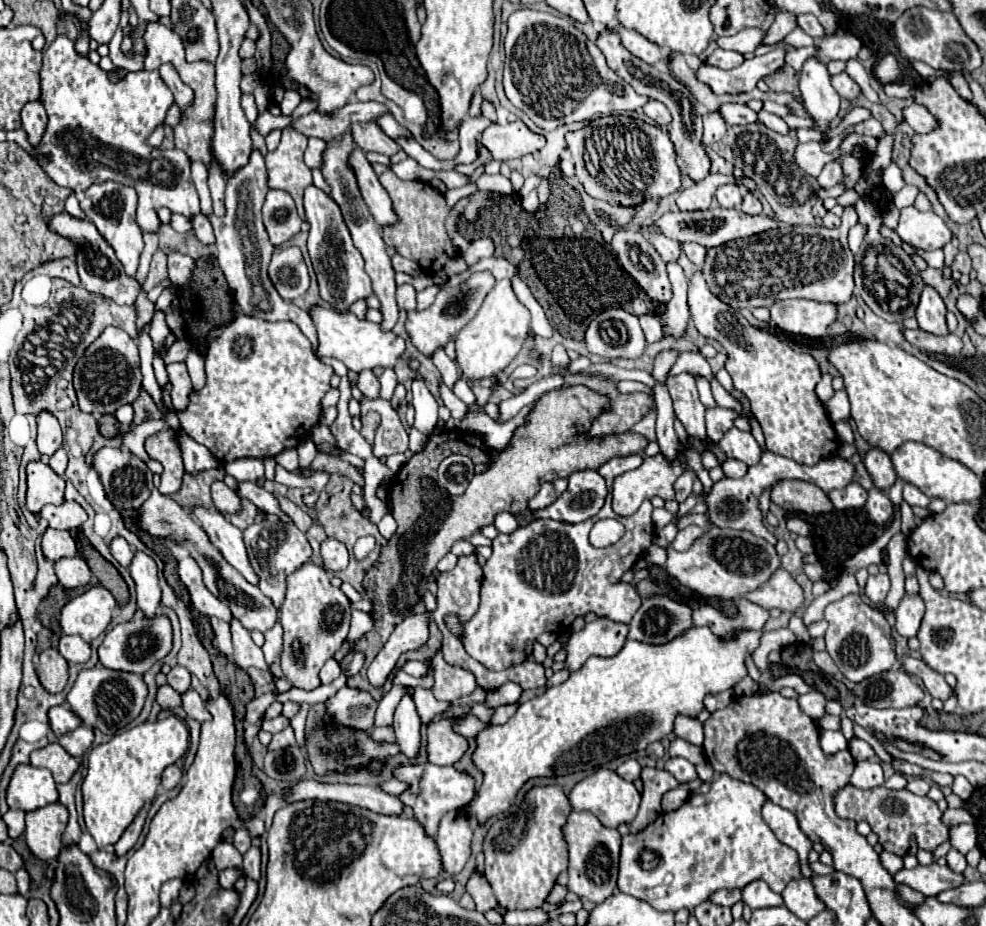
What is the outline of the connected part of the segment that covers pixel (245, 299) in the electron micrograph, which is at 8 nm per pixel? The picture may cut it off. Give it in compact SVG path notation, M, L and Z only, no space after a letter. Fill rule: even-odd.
M255 149L251 153L249 163L239 169L235 175L227 179L227 191L225 191L225 207L227 215L225 217L213 217L209 219L215 231L217 239L217 261L219 267L225 273L225 279L233 291L235 303L241 307L243 315L265 319L265 321L293 321L297 323L303 331L309 331L309 341L317 345L317 333L315 333L315 323L311 321L311 315L305 313L303 309L295 307L293 303L281 299L281 295L275 291L273 283L267 277L267 267L269 259L275 251L271 245L267 231L261 221L261 205L265 201L269 187L267 187L267 169L263 155Z

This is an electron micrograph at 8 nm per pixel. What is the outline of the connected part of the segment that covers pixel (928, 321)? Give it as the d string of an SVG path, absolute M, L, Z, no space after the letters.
M925 285L917 311L915 311L919 327L933 335L947 335L949 331L947 331L947 323L945 323L945 313L947 313L947 309L945 309L941 295L933 287Z

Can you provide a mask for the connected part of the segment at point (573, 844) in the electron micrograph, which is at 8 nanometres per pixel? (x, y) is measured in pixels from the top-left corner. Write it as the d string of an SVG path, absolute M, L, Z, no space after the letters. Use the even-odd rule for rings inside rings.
M571 811L567 823L563 825L563 837L569 853L569 869L567 869L569 891L577 893L581 899L603 903L617 887L619 849L621 849L619 831L603 827L593 813Z

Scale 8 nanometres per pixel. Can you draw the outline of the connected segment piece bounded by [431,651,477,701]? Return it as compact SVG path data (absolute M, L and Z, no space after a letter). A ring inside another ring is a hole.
M441 651L431 659L433 669L435 669L435 685L433 685L433 695L439 701L455 701L463 695L469 695L477 689L475 677L459 667L451 667L445 663Z

